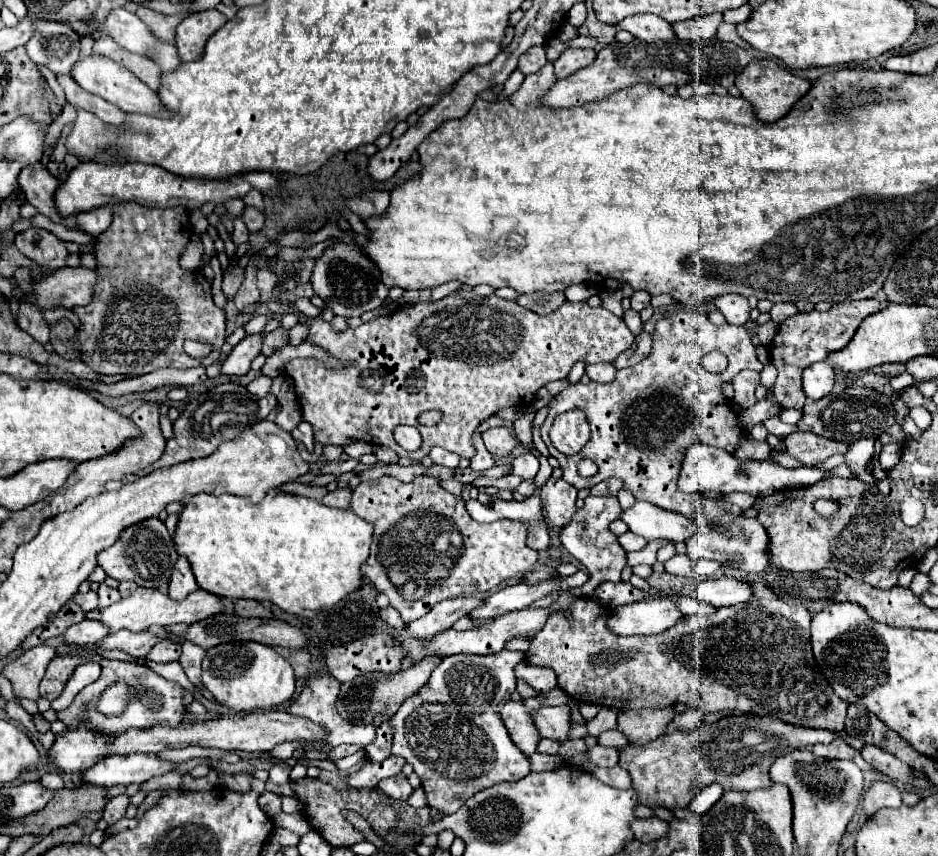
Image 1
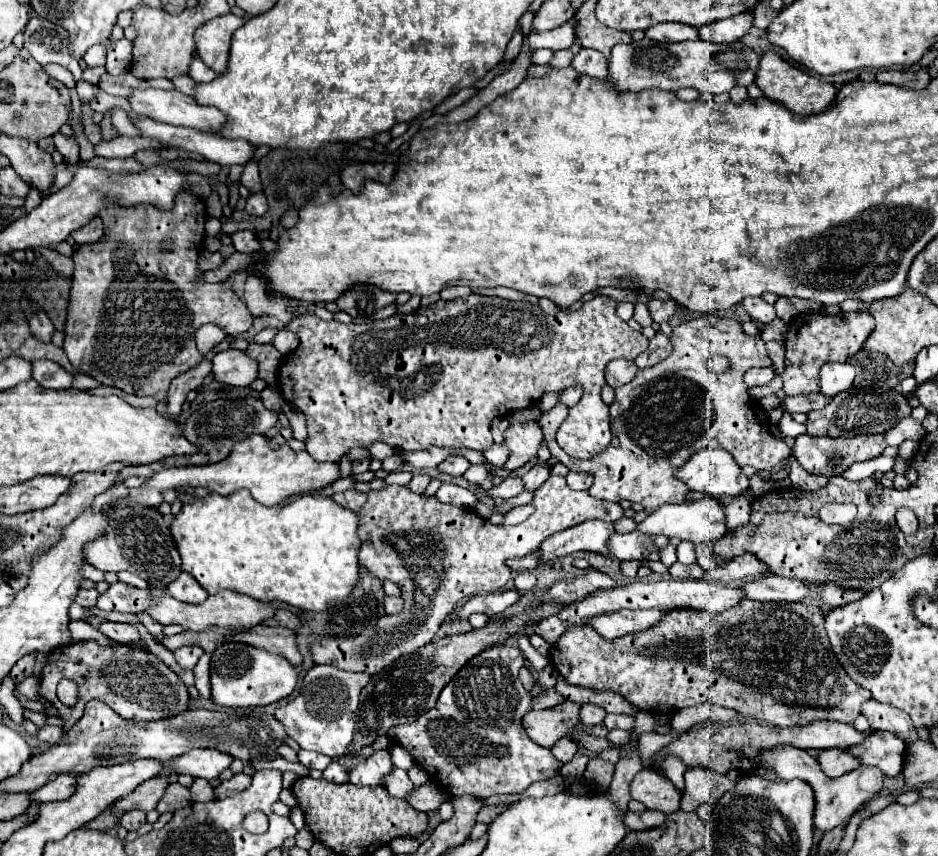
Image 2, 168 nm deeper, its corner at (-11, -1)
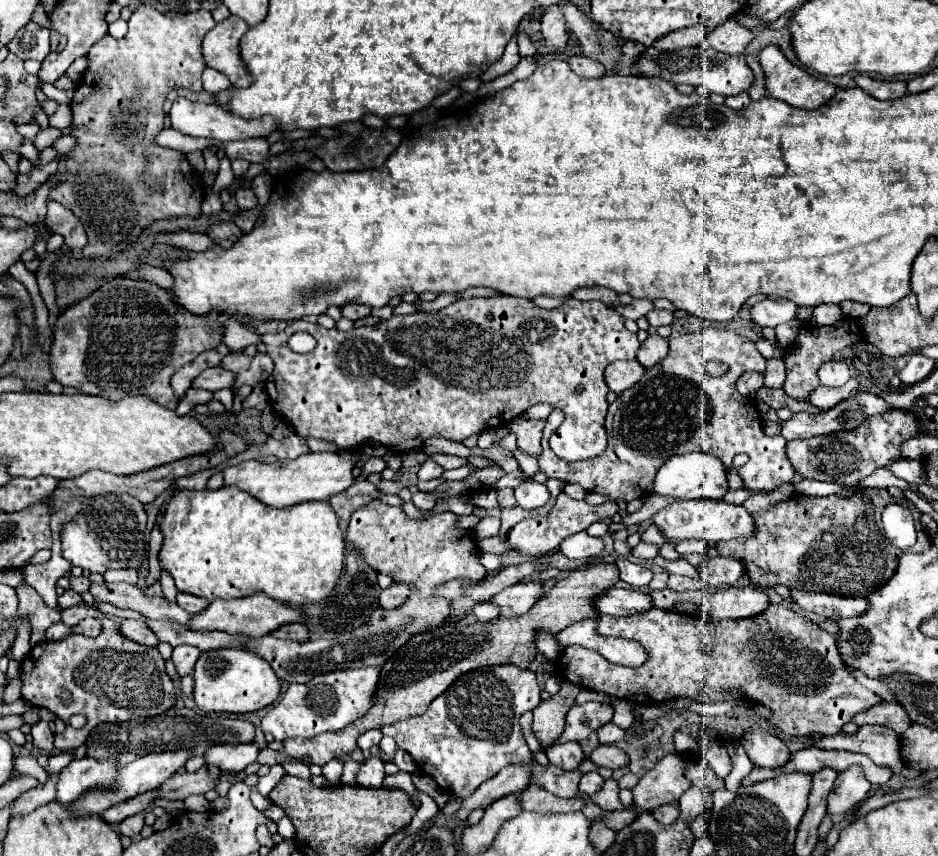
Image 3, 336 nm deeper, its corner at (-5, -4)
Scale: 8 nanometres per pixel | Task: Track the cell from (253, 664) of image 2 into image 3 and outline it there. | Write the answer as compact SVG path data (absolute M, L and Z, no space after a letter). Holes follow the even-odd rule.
M214 649L200 655L194 667L194 701L206 713L250 713L276 701L280 679L272 667L246 649Z

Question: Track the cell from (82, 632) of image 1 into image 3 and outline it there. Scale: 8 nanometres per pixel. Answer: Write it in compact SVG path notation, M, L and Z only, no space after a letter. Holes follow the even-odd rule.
M122 621L120 631L122 631L122 635L126 639L132 639L132 641L136 641L140 645L156 647L160 643L158 637L152 633L152 629L146 623L142 623L142 621Z

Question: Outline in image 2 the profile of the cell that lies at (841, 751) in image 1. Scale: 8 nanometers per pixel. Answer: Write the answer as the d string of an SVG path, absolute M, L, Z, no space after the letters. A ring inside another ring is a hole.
M830 748L830 750L822 750L818 756L818 762L822 766L822 772L830 778L834 776L842 776L854 768L860 766L860 762L844 748Z

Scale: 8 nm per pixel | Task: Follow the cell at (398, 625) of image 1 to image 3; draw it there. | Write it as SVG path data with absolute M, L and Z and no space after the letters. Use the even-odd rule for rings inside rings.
M392 583L388 589L384 589L380 593L380 607L382 609L396 609L396 607L404 605L406 599L408 599L408 585Z

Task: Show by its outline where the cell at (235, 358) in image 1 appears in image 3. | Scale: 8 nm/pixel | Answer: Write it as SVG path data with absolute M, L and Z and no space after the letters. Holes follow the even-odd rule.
M212 367L212 369L202 371L192 383L194 389L208 389L208 391L230 389L232 385L234 385L234 373L228 373L222 367Z

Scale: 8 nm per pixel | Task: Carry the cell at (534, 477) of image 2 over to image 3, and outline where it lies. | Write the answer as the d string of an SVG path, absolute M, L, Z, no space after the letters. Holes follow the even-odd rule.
M528 481L528 483L520 485L514 493L516 493L516 503L522 509L538 509L550 499L546 485L540 485L536 481Z

